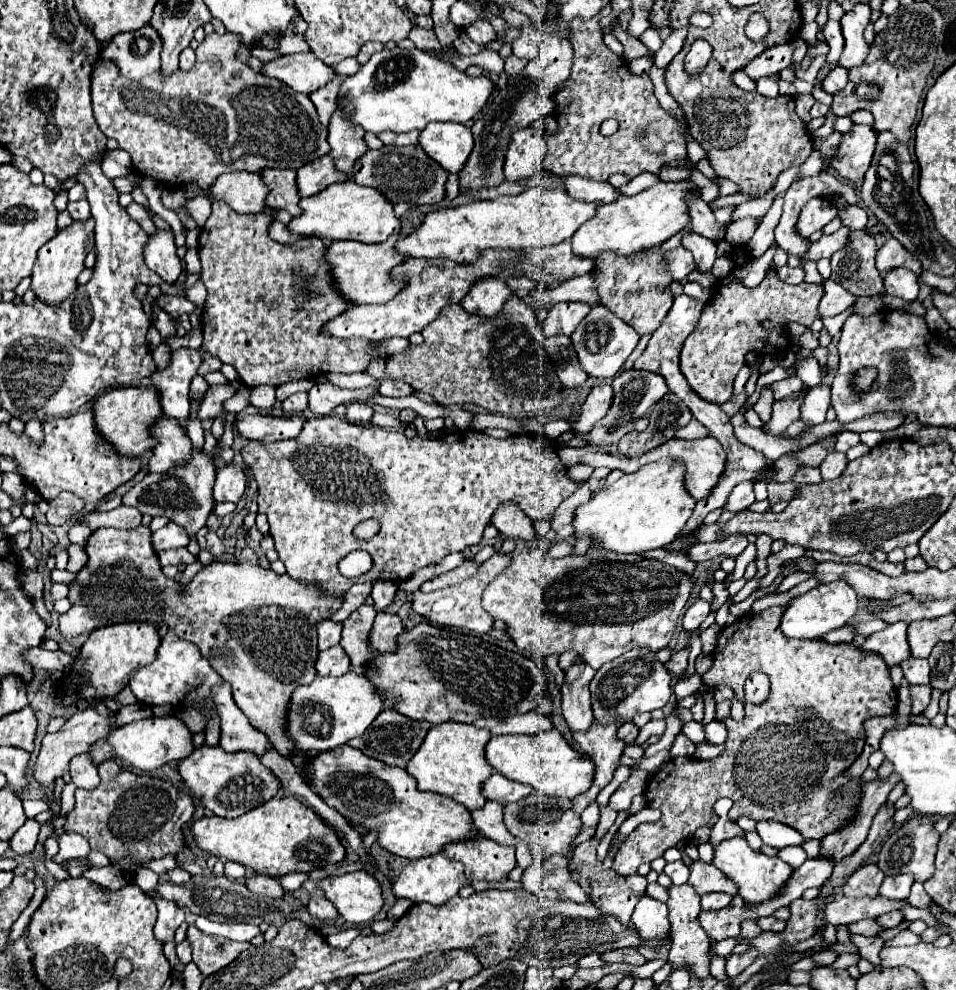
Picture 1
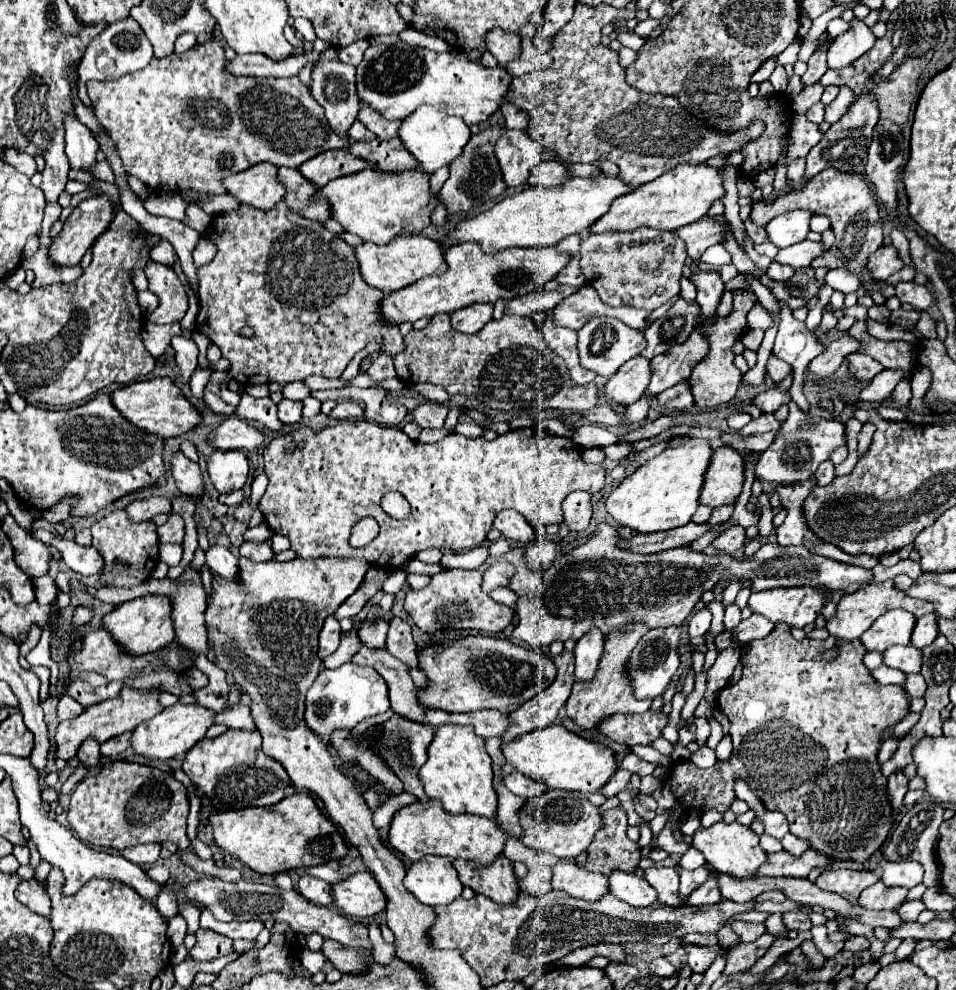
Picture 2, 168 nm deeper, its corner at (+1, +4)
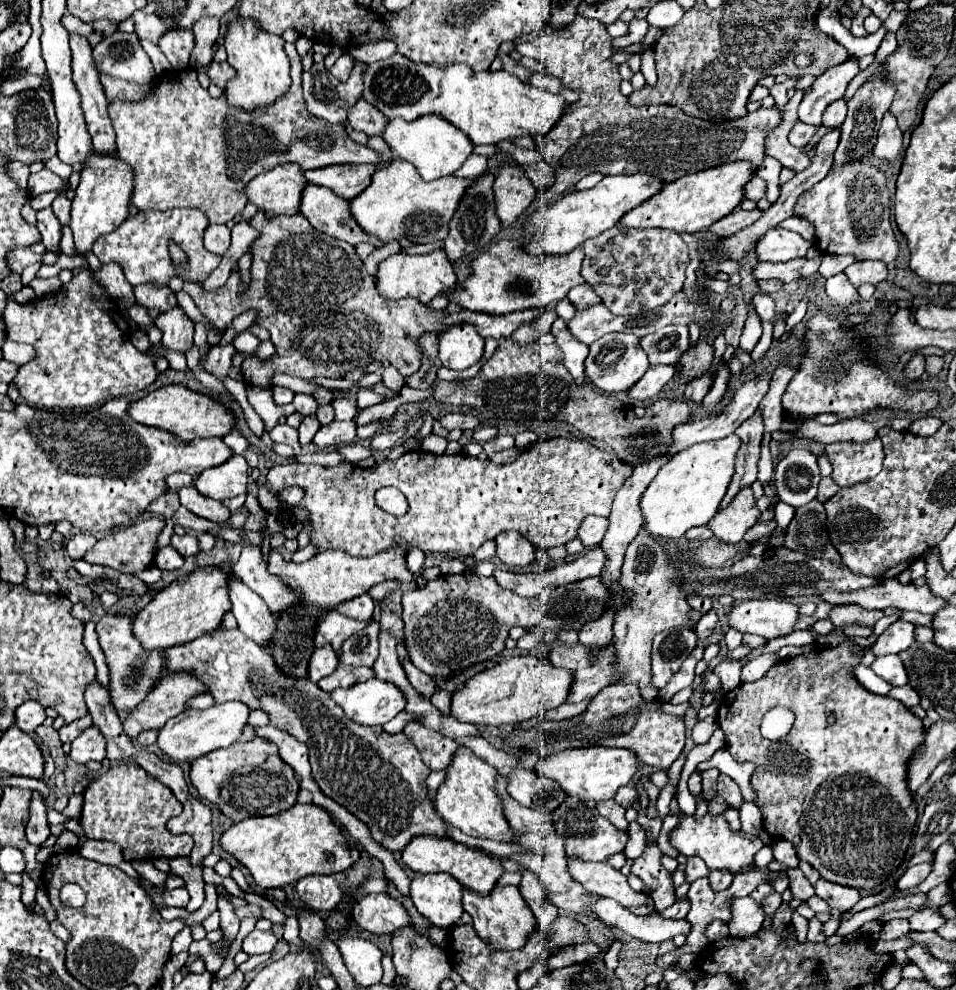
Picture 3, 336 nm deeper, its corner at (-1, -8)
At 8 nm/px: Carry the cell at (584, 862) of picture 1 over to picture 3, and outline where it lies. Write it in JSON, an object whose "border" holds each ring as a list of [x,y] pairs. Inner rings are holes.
{"border":[[[613,798],[609,800],[603,800],[603,802],[597,802],[597,812],[601,816],[605,816],[607,820],[611,820],[619,830],[627,830],[627,820],[625,820],[625,808],[619,806]]]}

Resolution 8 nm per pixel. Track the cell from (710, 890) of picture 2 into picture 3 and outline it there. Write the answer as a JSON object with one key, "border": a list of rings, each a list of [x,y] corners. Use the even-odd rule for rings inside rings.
{"border":[[[713,870],[713,872],[709,874],[709,884],[711,884],[711,888],[713,888],[715,892],[727,890],[727,888],[731,886],[731,882],[733,882],[733,876],[727,874],[725,870]]]}

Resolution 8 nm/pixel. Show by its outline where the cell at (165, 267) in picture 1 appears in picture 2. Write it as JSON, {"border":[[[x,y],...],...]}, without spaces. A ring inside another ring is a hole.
{"border":[[[149,262],[145,274],[149,278],[149,290],[159,298],[159,308],[149,314],[149,322],[179,322],[187,312],[187,294],[175,270],[169,264]]]}

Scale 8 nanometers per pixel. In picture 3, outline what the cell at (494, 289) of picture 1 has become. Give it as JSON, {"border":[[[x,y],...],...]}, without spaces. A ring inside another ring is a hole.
{"border":[[[457,324],[439,338],[439,360],[445,368],[465,370],[483,356],[485,340],[471,324]]]}

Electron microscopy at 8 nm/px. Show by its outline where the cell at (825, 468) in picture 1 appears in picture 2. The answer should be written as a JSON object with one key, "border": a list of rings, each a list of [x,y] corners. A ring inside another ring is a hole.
{"border":[[[831,460],[821,462],[821,466],[815,472],[815,478],[817,478],[817,486],[827,486],[835,478],[835,466],[833,466],[833,462]]]}

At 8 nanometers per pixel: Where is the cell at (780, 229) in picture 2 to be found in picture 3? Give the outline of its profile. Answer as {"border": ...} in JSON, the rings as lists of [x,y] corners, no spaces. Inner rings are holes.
{"border":[[[771,228],[767,230],[767,234],[763,234],[763,238],[759,238],[755,254],[757,260],[785,262],[793,258],[803,258],[809,248],[811,242],[807,242],[801,234],[783,228]]]}

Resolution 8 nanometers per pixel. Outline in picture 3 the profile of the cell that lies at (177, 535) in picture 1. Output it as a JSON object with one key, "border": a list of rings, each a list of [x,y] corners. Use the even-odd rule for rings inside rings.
{"border":[[[173,534],[173,536],[171,536],[171,546],[173,546],[183,558],[197,556],[197,554],[201,552],[197,538],[191,536],[191,534],[185,534],[185,536],[177,536],[177,534]]]}

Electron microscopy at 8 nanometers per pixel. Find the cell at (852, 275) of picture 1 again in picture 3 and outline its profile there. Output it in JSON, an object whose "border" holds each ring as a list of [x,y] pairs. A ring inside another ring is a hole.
{"border":[[[863,158],[863,162],[847,162],[847,166],[831,168],[827,178],[815,184],[807,194],[799,196],[795,214],[807,218],[815,226],[817,250],[827,250],[829,254],[855,254],[859,260],[881,260],[885,264],[891,264],[899,254],[899,244],[889,222],[889,190],[885,184],[885,174],[867,158]]]}

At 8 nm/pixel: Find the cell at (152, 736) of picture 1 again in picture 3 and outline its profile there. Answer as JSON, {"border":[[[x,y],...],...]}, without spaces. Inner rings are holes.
{"border":[[[237,700],[215,704],[205,710],[191,708],[191,710],[181,712],[179,716],[171,718],[161,728],[161,734],[157,738],[157,746],[159,746],[161,754],[173,762],[181,762],[181,760],[191,762],[207,752],[213,752],[217,748],[227,748],[233,742],[237,742],[239,736],[243,734],[243,728],[247,726],[247,718],[249,718],[249,708]]]}

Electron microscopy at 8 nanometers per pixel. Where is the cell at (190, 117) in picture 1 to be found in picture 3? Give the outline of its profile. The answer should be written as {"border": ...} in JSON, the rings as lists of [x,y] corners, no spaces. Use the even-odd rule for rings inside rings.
{"border":[[[285,44],[289,62],[291,62],[291,76],[293,84],[285,96],[281,96],[273,106],[267,110],[257,112],[243,112],[229,108],[225,98],[211,98],[209,92],[199,84],[197,72],[185,68],[183,72],[169,72],[163,74],[155,94],[143,102],[111,102],[109,104],[109,118],[113,122],[117,134],[117,150],[119,156],[135,168],[135,190],[131,204],[137,210],[169,210],[169,208],[199,208],[211,224],[225,224],[235,214],[239,214],[245,204],[247,196],[243,194],[247,182],[255,176],[285,164],[295,162],[301,170],[323,168],[331,164],[379,164],[379,154],[369,146],[361,146],[349,138],[343,126],[331,126],[307,112],[303,94],[301,94],[301,58],[295,44]]]}

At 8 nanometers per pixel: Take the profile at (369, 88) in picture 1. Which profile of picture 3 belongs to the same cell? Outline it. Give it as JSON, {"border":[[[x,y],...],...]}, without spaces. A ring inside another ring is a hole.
{"border":[[[393,54],[391,58],[369,64],[363,98],[387,118],[415,120],[423,114],[437,112],[461,128],[473,144],[497,144],[521,136],[543,136],[569,108],[563,96],[525,84],[505,70],[477,74],[465,64],[451,64],[445,68],[429,64],[405,66],[405,60],[407,58],[401,54]]]}

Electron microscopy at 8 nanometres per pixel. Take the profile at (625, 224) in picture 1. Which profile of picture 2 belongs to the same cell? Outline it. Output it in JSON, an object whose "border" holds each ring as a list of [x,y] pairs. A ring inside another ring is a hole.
{"border":[[[681,164],[665,174],[661,178],[655,178],[653,182],[647,182],[645,186],[635,188],[629,194],[623,194],[611,202],[611,208],[605,216],[601,216],[597,222],[589,226],[591,234],[603,234],[603,232],[629,232],[637,230],[641,226],[657,228],[675,232],[681,226],[693,224],[701,220],[709,206],[719,200],[725,194],[725,188],[721,184],[721,176],[717,168],[705,166],[705,164]]]}

